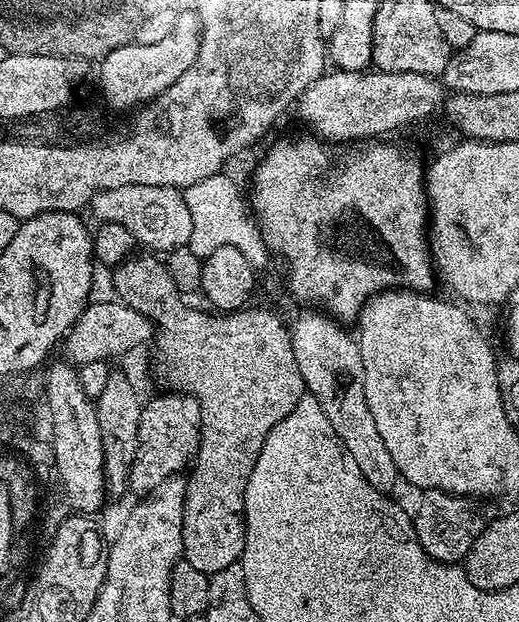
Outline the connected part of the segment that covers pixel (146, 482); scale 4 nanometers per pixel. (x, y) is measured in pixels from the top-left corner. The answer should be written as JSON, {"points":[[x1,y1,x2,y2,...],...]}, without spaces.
{"points":[[167,391,164,397,155,397,144,404,139,446,131,468,130,492,150,495,170,477,180,476,192,464,199,449,199,411,196,405,194,397,178,391]]}

